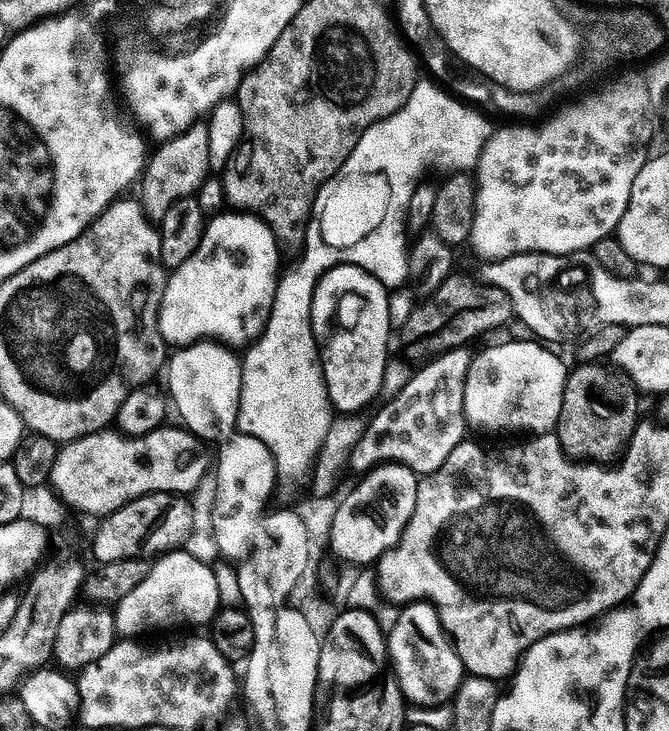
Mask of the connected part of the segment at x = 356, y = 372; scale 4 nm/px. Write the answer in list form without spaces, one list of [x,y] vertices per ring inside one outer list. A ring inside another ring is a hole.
[[[335,264],[327,268],[316,283],[310,306],[312,319],[312,335],[316,338],[320,369],[324,375],[324,385],[328,391],[328,401],[337,413],[356,414],[375,396],[381,393],[383,372],[390,357],[388,351],[388,335],[393,335],[392,308],[388,305],[389,289],[384,287],[378,278],[371,276],[353,264]]]

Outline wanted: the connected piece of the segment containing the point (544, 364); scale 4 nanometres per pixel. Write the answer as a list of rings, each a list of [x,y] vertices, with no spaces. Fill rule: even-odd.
[[[505,339],[505,344],[492,344],[489,348],[484,348],[479,353],[478,351],[473,355],[468,373],[466,374],[466,390],[464,391],[464,419],[469,425],[472,424],[476,428],[485,428],[488,432],[528,432],[524,434],[548,434],[553,431],[560,417],[562,410],[562,394],[564,387],[568,381],[569,369],[564,368],[564,364],[555,356],[551,347],[545,346],[543,343],[537,342],[535,339],[528,340],[514,340]]]

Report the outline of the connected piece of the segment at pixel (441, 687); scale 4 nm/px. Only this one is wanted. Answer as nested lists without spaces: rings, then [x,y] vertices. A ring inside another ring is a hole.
[[[427,602],[405,604],[400,617],[386,632],[391,671],[400,683],[400,693],[409,705],[421,708],[444,706],[455,696],[466,673],[455,647],[440,624],[434,605]]]

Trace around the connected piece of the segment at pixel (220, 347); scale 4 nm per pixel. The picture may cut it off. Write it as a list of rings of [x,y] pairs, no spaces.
[[[196,341],[193,344],[179,347],[173,357],[169,357],[166,373],[168,384],[166,388],[171,398],[174,410],[182,418],[181,423],[189,432],[195,434],[206,444],[214,442],[218,448],[228,448],[232,440],[240,440],[240,431],[237,430],[238,406],[241,398],[241,359],[234,356],[227,345],[217,341]]]

